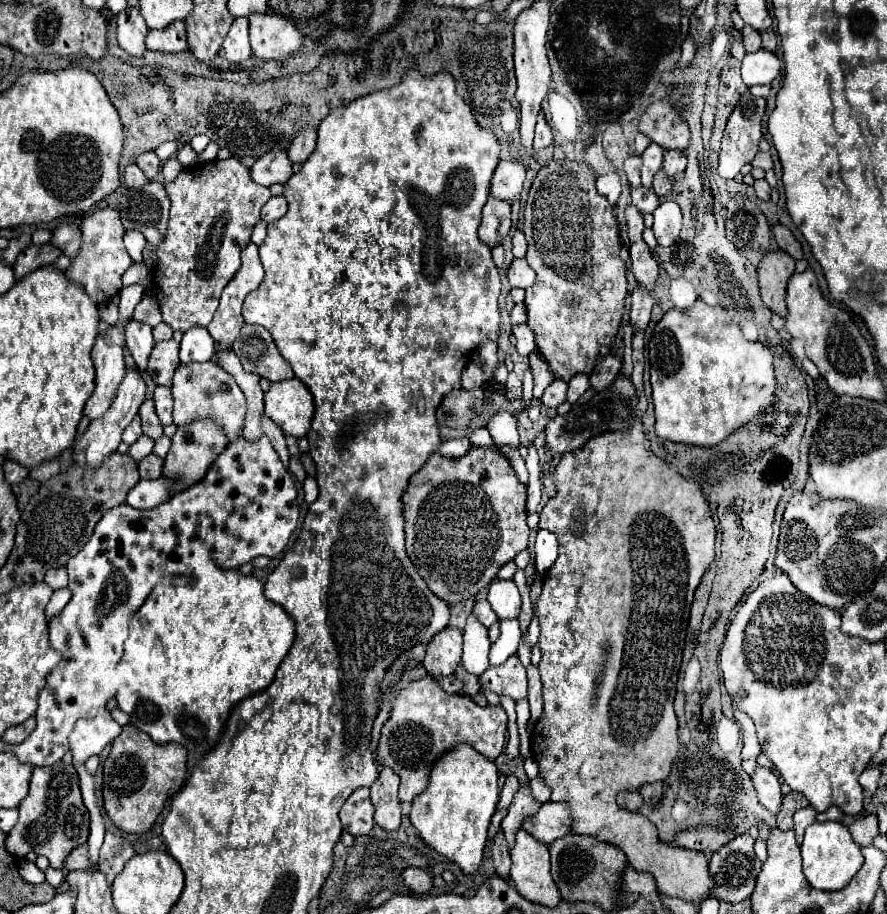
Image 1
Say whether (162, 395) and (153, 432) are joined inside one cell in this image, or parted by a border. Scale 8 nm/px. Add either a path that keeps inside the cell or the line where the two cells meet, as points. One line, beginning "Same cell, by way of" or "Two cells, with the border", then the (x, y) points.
Two cells, with the border (153, 400), (153, 403), (155, 404), (156, 414), (158, 415), (158, 418), (161, 420), (161, 423), (165, 427)

